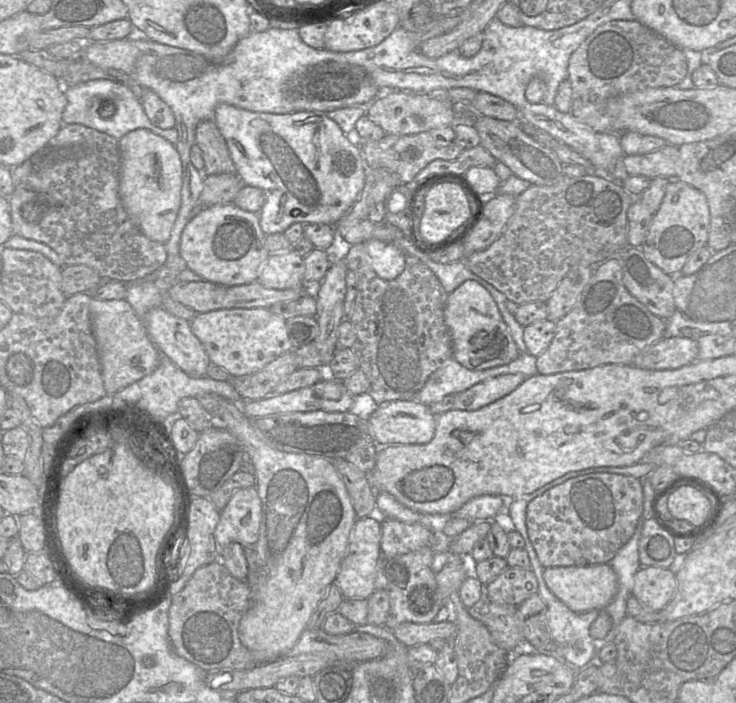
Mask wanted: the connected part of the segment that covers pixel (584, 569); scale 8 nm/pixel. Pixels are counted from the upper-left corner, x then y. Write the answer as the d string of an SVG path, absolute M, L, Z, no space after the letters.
M609 563L547 567L544 568L543 579L550 591L577 613L605 608L618 592L618 577Z

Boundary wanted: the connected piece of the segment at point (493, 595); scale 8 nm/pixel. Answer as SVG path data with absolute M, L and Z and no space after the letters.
M507 567L485 586L486 599L499 604L519 606L538 592L538 582L531 568Z

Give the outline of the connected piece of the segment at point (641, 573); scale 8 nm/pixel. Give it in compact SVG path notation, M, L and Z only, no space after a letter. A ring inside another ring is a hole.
M641 566L634 577L632 596L642 605L661 611L673 598L676 588L676 575L669 568Z

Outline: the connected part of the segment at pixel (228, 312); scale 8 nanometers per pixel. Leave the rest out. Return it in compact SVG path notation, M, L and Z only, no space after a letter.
M268 308L218 309L197 313L190 321L190 328L202 343L210 362L226 370L231 377L253 374L293 349L287 332L286 320Z

